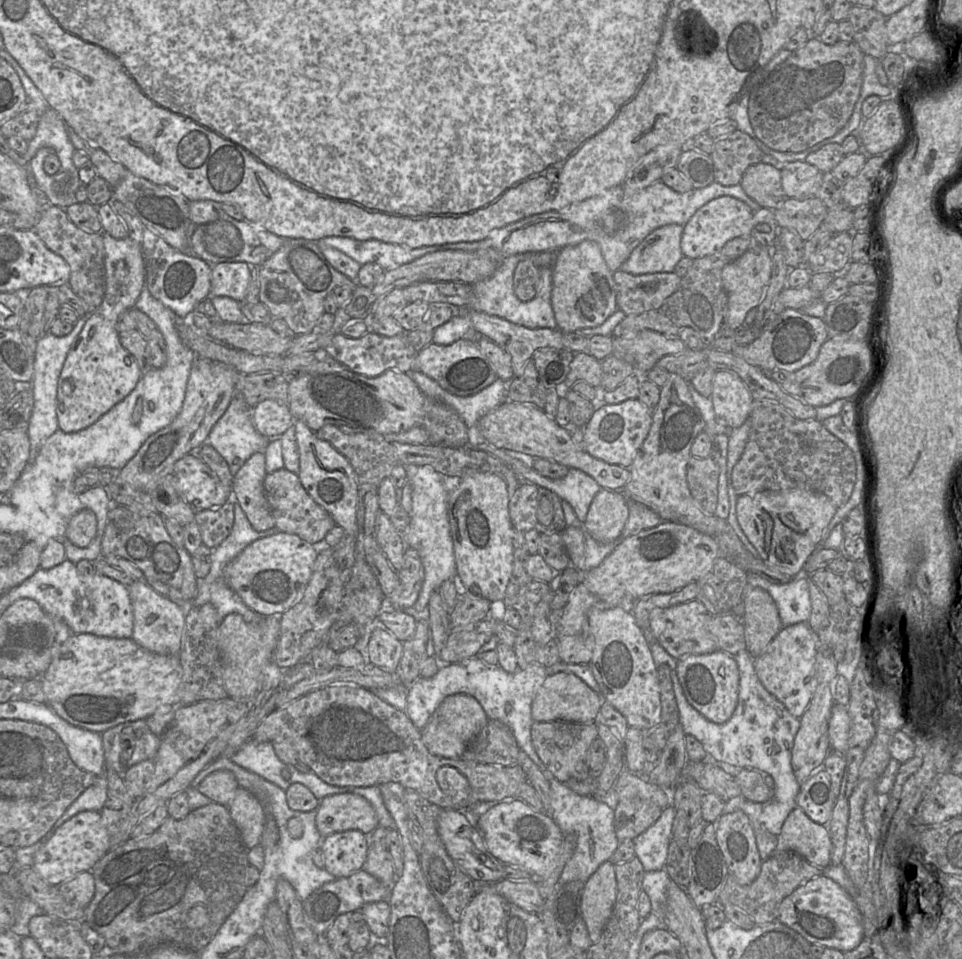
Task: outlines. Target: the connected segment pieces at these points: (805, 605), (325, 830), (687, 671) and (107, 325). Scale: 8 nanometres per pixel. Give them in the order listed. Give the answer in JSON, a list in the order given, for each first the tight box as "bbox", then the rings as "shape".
[{"bbox":[747,570,812,627],"shape":[[[804,570],[788,583],[773,583],[757,574],[748,574],[747,584],[770,594],[778,607],[782,625],[786,627],[810,618],[812,607],[807,576]]]},{"bbox":[315,793,379,837],"shape":[[[354,793],[326,796],[319,801],[315,812],[316,827],[323,837],[347,830],[358,830],[369,835],[379,827],[373,806]]]},{"bbox":[676,650,739,724],"shape":[[[721,650],[691,655],[678,660],[676,673],[688,702],[706,719],[723,724],[732,717],[739,694],[739,670],[733,656]]]},{"bbox":[57,232,145,433],"shape":[[[101,232],[104,246],[105,293],[100,306],[88,313],[78,339],[68,352],[64,362],[57,390],[57,418],[59,429],[66,433],[83,430],[111,410],[126,398],[136,387],[143,376],[136,359],[120,342],[117,322],[120,315],[135,307],[136,301],[145,286],[145,264],[140,244],[131,238],[116,239],[105,232]]]}]

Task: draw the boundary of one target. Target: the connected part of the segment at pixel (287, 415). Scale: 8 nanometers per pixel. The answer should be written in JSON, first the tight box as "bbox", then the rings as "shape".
{"bbox":[251,399,294,439],"shape":[[[266,399],[251,408],[251,419],[256,431],[270,439],[280,438],[294,425],[289,406],[272,399]]]}

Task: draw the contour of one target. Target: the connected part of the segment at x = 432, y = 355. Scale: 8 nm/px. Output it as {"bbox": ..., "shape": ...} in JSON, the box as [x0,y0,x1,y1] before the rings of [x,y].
{"bbox":[415,338,498,396],"shape":[[[462,338],[449,345],[438,345],[432,342],[418,351],[415,370],[422,372],[443,389],[458,396],[475,394],[498,378],[489,359],[472,338]]]}

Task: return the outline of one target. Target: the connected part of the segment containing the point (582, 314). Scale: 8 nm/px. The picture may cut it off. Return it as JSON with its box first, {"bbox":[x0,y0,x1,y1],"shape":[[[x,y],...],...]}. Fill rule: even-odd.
{"bbox":[551,240,618,332],"shape":[[[583,240],[556,252],[552,266],[551,305],[557,328],[562,332],[575,332],[581,328],[599,326],[618,309],[613,272],[607,266],[598,243],[592,240]]]}

